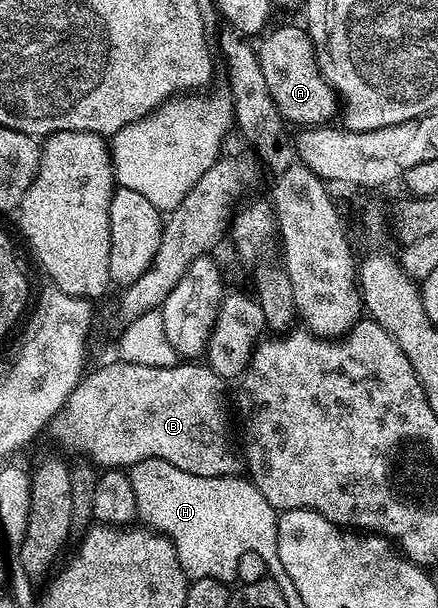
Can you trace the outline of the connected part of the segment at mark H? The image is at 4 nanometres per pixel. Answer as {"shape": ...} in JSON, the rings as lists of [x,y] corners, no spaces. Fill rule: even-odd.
{"shape":[[[145,459],[130,466],[133,493],[137,495],[139,508],[138,520],[148,529],[162,533],[172,543],[181,559],[181,567],[191,580],[217,579],[224,580],[223,557],[243,557],[246,553],[256,553],[259,557],[277,558],[277,523],[279,513],[257,491],[255,484],[243,475],[230,477],[202,477],[189,475],[181,467],[173,467],[165,459]]]}

